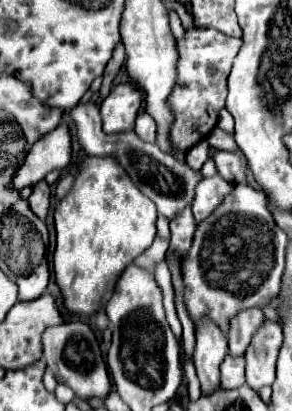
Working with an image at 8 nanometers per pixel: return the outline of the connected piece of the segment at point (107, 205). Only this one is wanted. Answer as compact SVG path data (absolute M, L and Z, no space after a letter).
M89 157L83 161L75 185L55 209L57 247L53 253L55 283L63 295L63 305L75 315L91 317L105 307L105 295L115 289L121 273L129 263L149 249L155 239L157 209L149 197L145 197L121 165L113 157Z

